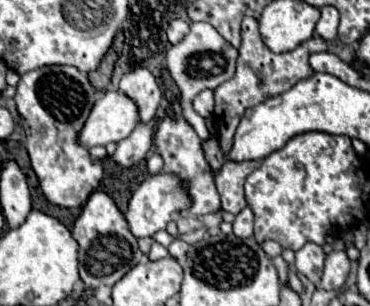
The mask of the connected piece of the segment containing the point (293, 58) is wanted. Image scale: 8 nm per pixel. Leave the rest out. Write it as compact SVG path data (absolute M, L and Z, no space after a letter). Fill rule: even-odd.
M246 17L242 21L242 45L238 49L238 61L236 61L236 73L232 79L228 79L226 83L222 83L220 87L216 87L214 97L216 97L216 109L214 109L214 119L216 119L216 129L218 129L218 141L224 153L230 153L232 143L234 143L234 133L236 127L246 111L246 107L254 107L258 103L262 103L264 99L286 92L294 86L294 83L312 77L314 71L308 63L308 57L312 53L320 53L320 51L328 51L328 43L322 37L310 37L308 41L304 41L302 45L298 45L294 51L290 53L272 53L260 33L258 33L258 21L254 17Z

